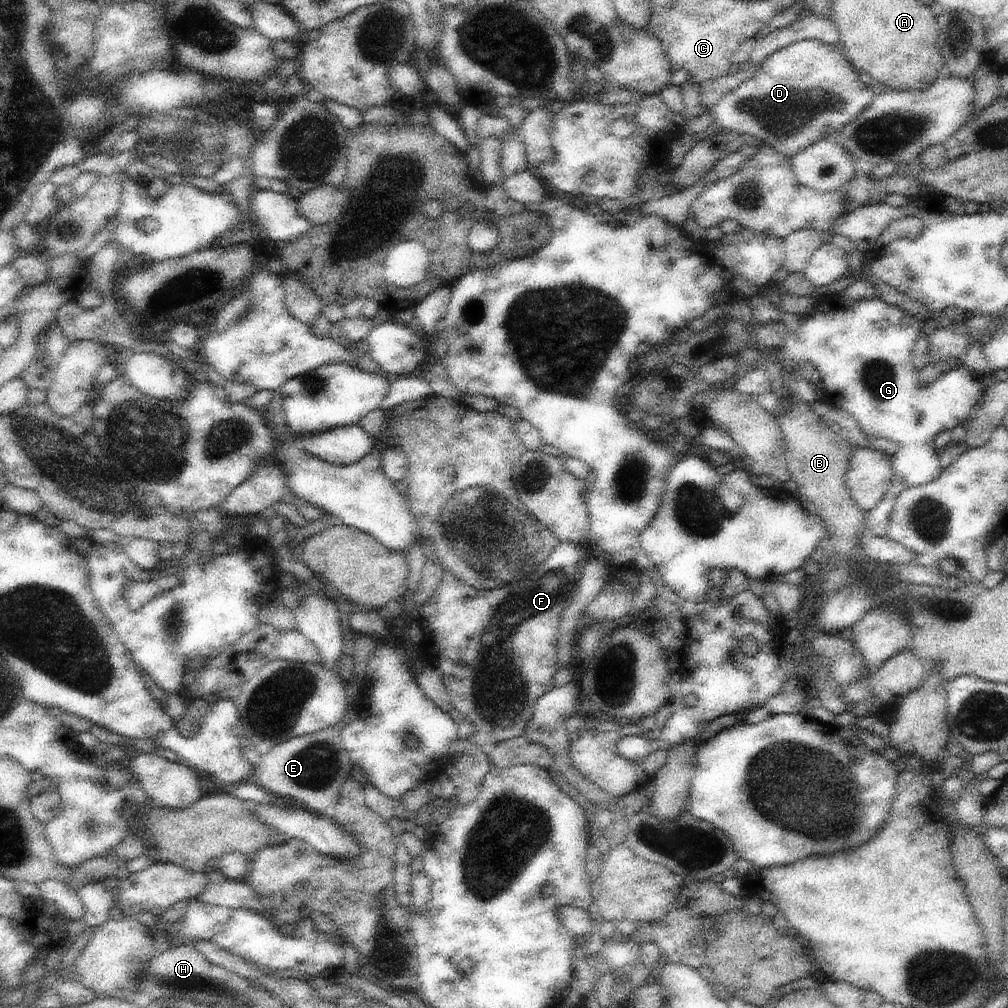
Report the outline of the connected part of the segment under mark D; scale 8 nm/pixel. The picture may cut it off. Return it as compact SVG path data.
M803 40L772 53L761 64L754 77L725 94L708 111L712 116L712 123L724 131L750 134L779 153L792 158L819 140L837 135L872 104L875 94L868 85L860 81L860 74L840 45L828 44L821 40Z

